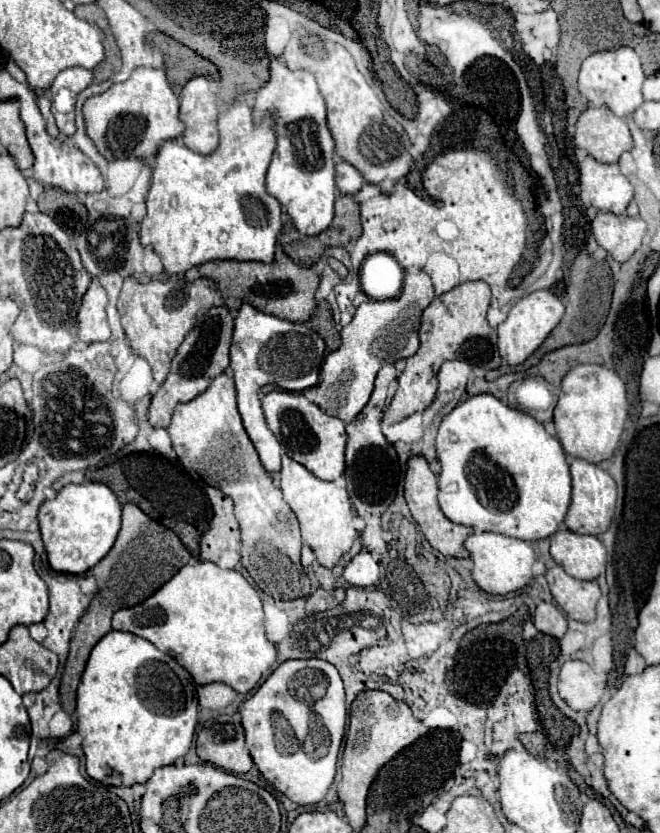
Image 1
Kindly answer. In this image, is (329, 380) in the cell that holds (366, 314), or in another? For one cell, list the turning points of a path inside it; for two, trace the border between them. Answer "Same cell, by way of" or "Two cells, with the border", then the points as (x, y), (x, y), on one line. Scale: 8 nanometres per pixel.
Same cell, by way of (346, 347)

